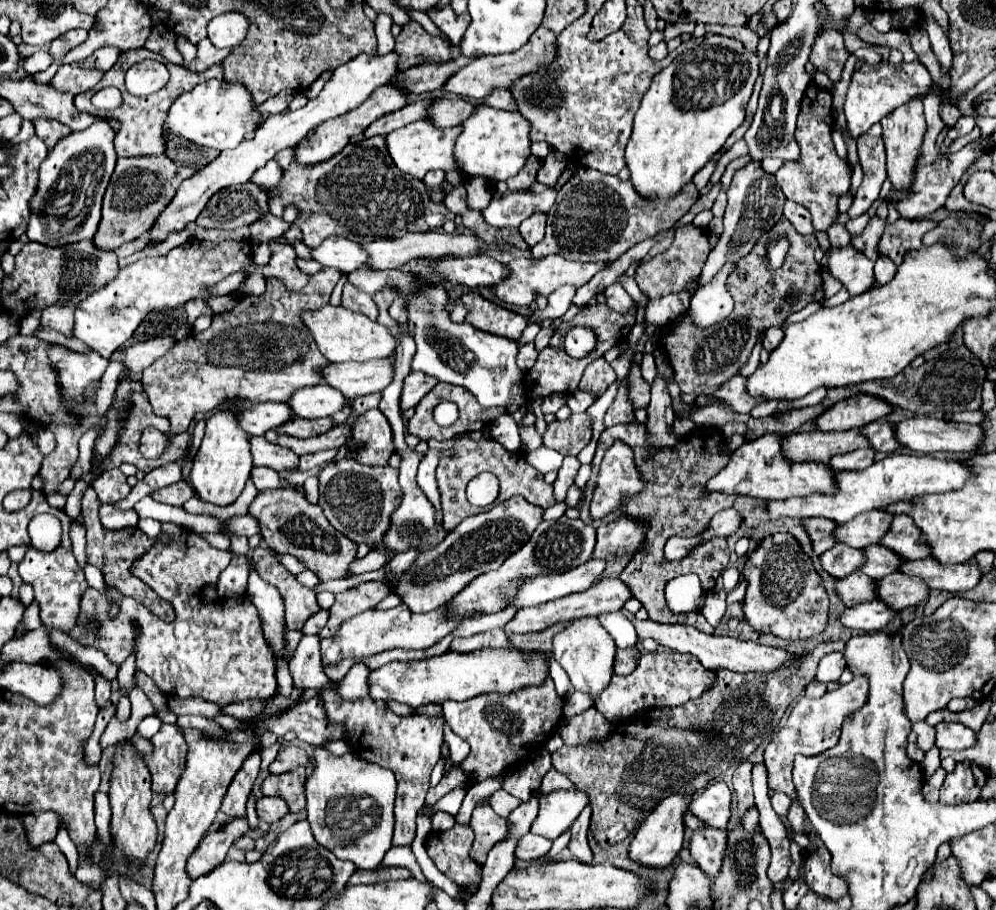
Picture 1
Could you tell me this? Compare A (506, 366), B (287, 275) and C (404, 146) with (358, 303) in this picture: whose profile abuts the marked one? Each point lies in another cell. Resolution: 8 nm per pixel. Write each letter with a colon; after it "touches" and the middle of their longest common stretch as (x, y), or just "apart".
A: touches (358, 288)
B: apart
C: apart

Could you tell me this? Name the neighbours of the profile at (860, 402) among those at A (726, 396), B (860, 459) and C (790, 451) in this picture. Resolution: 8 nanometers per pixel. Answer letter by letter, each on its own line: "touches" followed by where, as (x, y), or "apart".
A: apart
B: apart
C: touches (836, 431)

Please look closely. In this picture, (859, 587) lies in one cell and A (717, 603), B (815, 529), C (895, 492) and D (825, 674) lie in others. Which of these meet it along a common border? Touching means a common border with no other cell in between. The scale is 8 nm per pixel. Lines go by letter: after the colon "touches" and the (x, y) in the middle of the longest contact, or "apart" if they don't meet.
A: apart
B: apart
C: apart
D: apart

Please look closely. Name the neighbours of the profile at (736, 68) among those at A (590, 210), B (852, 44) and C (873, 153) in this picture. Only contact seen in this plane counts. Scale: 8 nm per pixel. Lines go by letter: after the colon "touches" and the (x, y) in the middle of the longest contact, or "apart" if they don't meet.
A: touches (656, 198)
B: apart
C: apart

